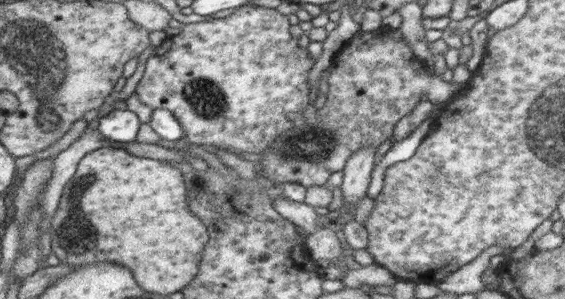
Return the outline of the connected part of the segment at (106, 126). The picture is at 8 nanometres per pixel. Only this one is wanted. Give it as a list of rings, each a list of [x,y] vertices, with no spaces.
[[[114,109],[103,115],[99,121],[98,130],[102,133],[103,138],[129,143],[135,142],[141,124],[135,112],[128,109]]]

